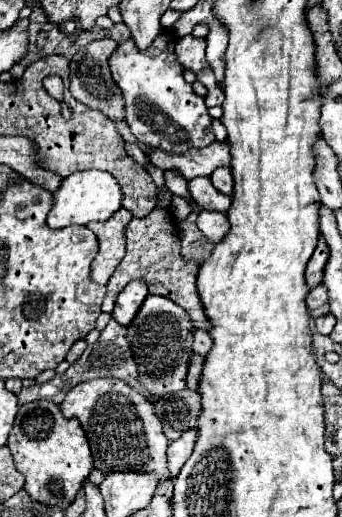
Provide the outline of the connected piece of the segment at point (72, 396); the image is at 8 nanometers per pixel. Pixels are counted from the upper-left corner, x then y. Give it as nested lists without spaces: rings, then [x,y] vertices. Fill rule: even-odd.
[[[97,378],[73,386],[61,402],[61,414],[65,418],[77,418],[91,444],[95,468],[103,474],[111,472],[145,472],[155,474],[159,484],[169,482],[167,446],[169,440],[163,434],[163,424],[155,414],[155,404],[137,390],[129,388],[117,378]]]

